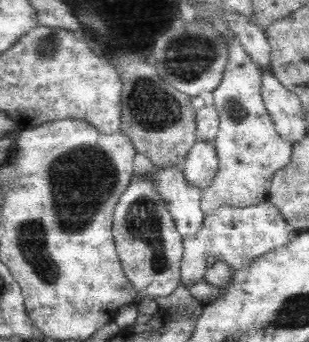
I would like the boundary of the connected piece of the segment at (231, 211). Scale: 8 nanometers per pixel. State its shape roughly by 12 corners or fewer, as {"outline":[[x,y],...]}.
{"outline":[[268,200],[205,213],[183,236],[182,285],[204,280],[209,256],[234,271],[291,241]]}

